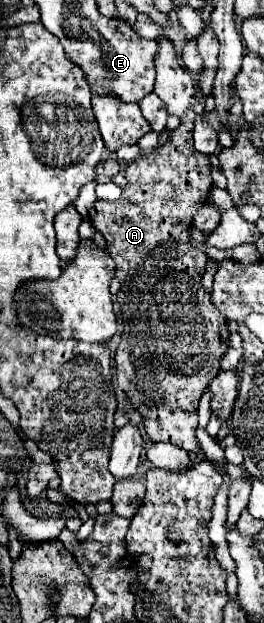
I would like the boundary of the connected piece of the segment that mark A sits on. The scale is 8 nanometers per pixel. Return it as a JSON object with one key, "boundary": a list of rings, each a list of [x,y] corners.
{"boundary":[[[193,120],[181,122],[163,146],[139,156],[123,172],[127,178],[125,196],[115,202],[97,200],[89,210],[91,224],[107,240],[107,252],[117,264],[115,278],[121,282],[115,302],[123,318],[121,344],[115,352],[117,382],[131,404],[143,414],[147,436],[153,442],[177,444],[203,460],[205,454],[201,454],[195,436],[197,406],[205,386],[217,376],[221,356],[229,348],[229,330],[225,318],[221,320],[211,296],[201,286],[207,254],[193,248],[189,238],[193,216],[205,204],[213,186],[209,158],[193,146]]]}

